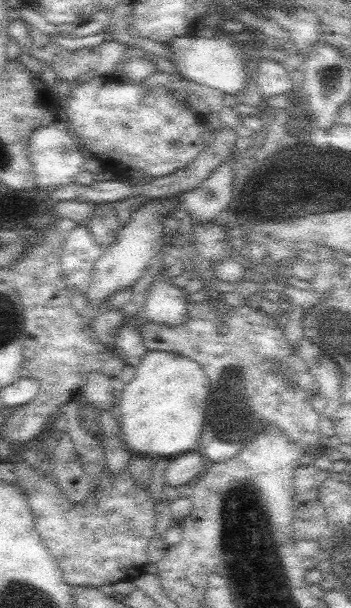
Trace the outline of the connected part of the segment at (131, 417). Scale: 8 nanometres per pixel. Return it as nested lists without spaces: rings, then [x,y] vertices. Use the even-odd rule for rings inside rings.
[[[150,351],[137,367],[134,379],[123,389],[116,409],[120,411],[121,431],[134,455],[141,457],[176,457],[198,448],[205,424],[211,383],[206,370],[194,358],[183,353]]]

